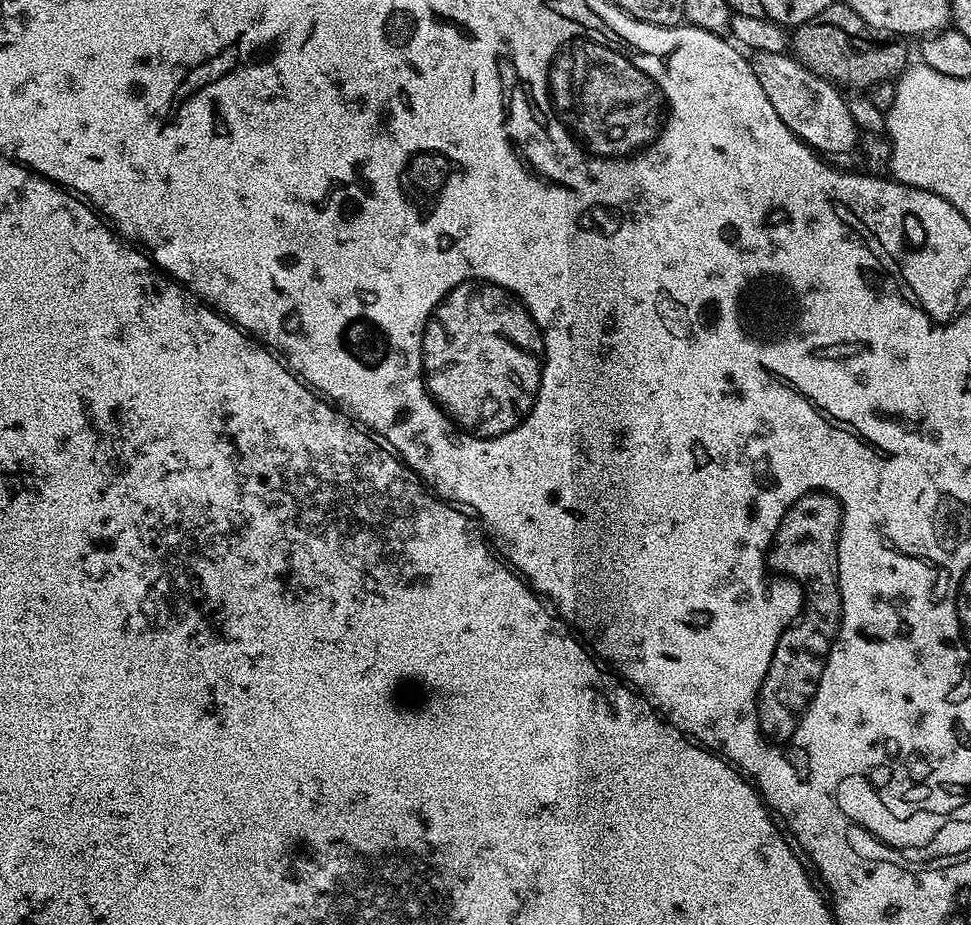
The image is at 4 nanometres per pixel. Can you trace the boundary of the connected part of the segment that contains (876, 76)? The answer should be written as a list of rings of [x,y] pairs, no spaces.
[[[849,10],[848,16],[842,18],[842,22],[838,26],[830,26],[819,22],[795,25],[790,32],[791,55],[795,56],[801,64],[806,65],[814,74],[823,76],[824,79],[832,81],[837,86],[849,84],[849,89],[852,90],[867,90],[874,83],[899,77],[900,73],[910,64],[908,48],[904,45],[907,43],[903,39],[893,38],[891,35],[884,40],[874,38],[874,36],[872,38],[866,38],[866,36],[858,38],[858,24],[860,22],[862,22],[862,14],[858,14],[858,10]]]

